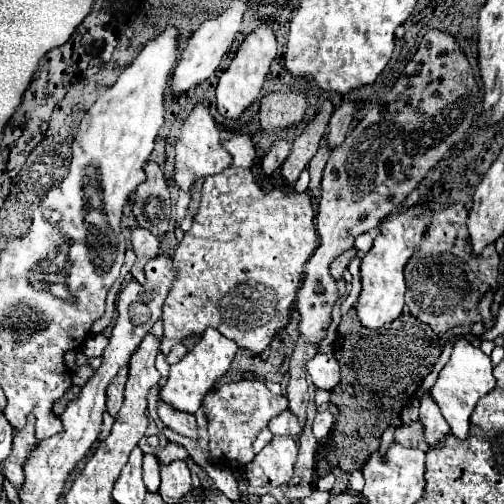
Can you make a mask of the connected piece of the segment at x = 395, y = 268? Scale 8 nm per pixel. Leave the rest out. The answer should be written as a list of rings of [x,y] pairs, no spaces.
[[[417,205],[413,209],[403,209],[391,215],[387,221],[381,223],[379,233],[373,241],[369,253],[361,259],[361,293],[355,303],[355,311],[359,323],[367,329],[379,329],[391,321],[395,321],[403,311],[403,295],[405,295],[405,279],[403,267],[413,255],[415,247],[423,239],[427,223],[431,219],[431,209]]]

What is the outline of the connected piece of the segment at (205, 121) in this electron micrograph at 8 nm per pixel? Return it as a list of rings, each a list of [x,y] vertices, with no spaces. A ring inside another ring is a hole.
[[[195,105],[181,127],[181,137],[175,145],[175,183],[183,191],[191,191],[193,183],[209,175],[217,175],[231,165],[231,155],[221,145],[221,133],[205,105]]]

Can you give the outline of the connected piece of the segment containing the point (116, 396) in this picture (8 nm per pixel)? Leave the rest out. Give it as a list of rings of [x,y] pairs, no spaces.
[[[121,367],[117,377],[107,387],[107,411],[111,417],[115,417],[123,405],[123,389],[127,383],[127,367]]]

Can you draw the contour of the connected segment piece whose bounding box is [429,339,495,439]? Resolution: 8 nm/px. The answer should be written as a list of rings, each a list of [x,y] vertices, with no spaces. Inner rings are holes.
[[[457,339],[453,343],[449,363],[441,369],[437,383],[429,391],[431,399],[439,405],[445,421],[451,427],[451,435],[455,435],[457,439],[465,439],[469,435],[469,417],[475,409],[475,403],[495,387],[495,377],[491,369],[491,359],[481,349],[473,347],[467,339]]]

